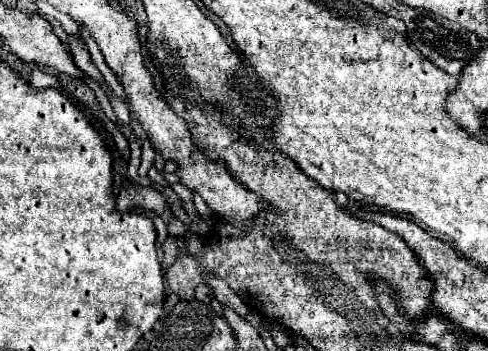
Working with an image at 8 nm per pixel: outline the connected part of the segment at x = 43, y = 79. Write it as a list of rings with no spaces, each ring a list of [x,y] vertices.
[[[34,70],[30,74],[30,82],[36,86],[36,88],[58,88],[62,90],[62,82],[58,76],[52,76],[52,74],[46,74],[42,70]]]

